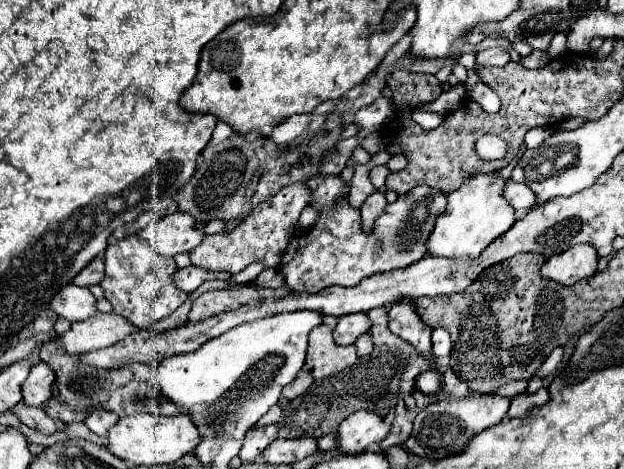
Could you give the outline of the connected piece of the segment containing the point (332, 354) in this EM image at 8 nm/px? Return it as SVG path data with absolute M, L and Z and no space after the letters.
M320 325L312 329L308 337L308 355L304 369L314 379L324 379L340 373L342 369L356 363L356 347L338 347L330 337L328 325Z

